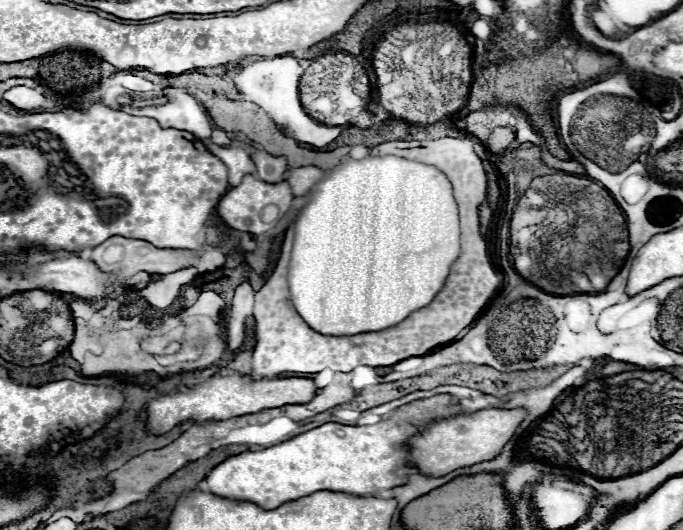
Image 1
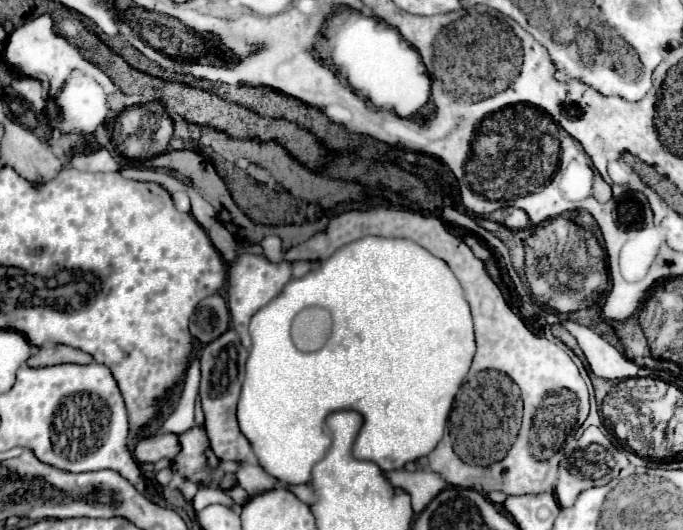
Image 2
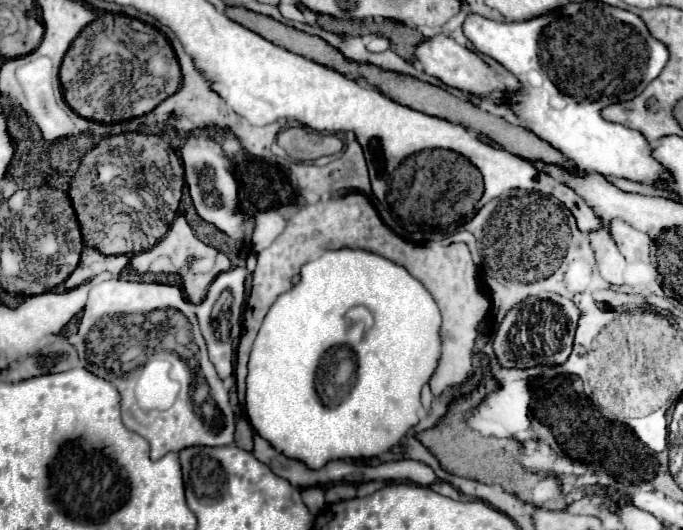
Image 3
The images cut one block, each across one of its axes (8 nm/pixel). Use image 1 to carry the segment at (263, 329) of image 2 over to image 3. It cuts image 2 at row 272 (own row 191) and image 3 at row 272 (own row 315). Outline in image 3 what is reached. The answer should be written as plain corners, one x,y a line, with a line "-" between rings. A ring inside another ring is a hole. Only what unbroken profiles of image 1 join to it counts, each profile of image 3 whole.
326,250
318,260
306,262
300,268
298,284
280,294
270,306
252,344
246,376
246,414
252,428
286,458
298,460
310,470
320,470
332,460
358,460
374,458
384,452
402,452
402,440
420,422
420,392
440,364
440,326
442,314
434,296
404,266
370,250
-
358,304
374,314
374,326
366,336
362,336
360,326
354,326
350,332
346,330
344,314
-
334,346
350,346
356,356
358,378
352,392
338,406
326,408
316,394
314,378
322,354

